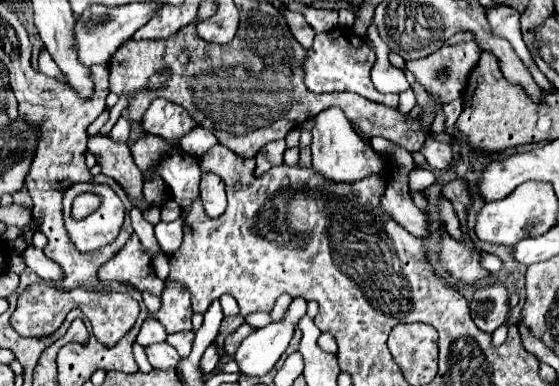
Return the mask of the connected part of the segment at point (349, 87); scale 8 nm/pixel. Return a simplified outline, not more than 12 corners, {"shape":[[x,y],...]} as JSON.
{"shape":[[349,29],[317,33],[305,57],[315,93],[353,91],[397,107],[369,77],[375,53]]}

